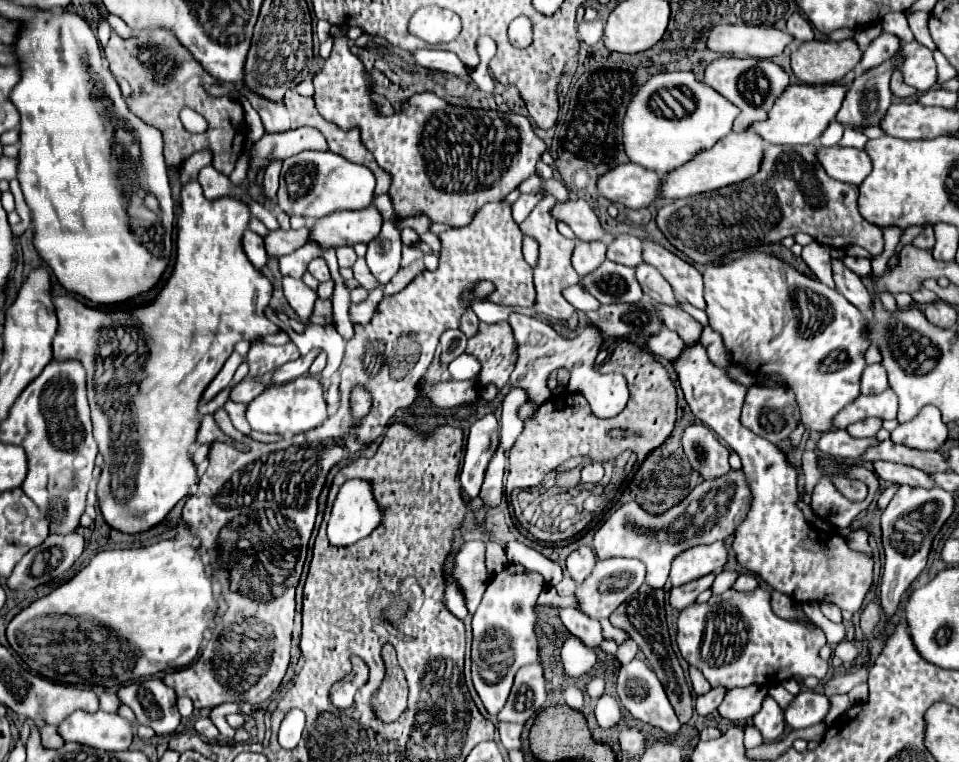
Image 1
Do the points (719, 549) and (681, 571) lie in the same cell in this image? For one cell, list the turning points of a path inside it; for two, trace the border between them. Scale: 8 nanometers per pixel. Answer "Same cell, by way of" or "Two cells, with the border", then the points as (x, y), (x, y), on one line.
Same cell, by way of (698, 562)

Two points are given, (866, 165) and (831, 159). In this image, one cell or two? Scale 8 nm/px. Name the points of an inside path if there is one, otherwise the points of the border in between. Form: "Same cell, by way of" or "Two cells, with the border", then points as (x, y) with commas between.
Same cell, by way of (830, 161)

